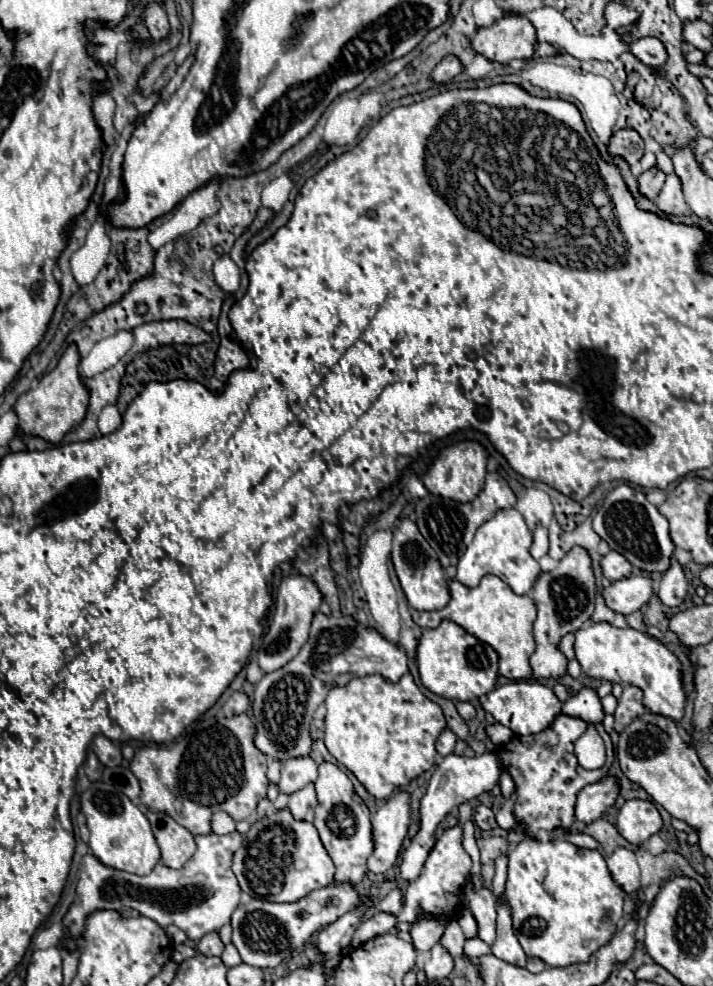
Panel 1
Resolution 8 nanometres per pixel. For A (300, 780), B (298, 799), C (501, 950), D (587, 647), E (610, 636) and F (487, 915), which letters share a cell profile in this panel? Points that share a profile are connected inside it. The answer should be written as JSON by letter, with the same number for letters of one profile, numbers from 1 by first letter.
{"A":1,"B":2,"C":3,"D":4,"E":4,"F":5}

